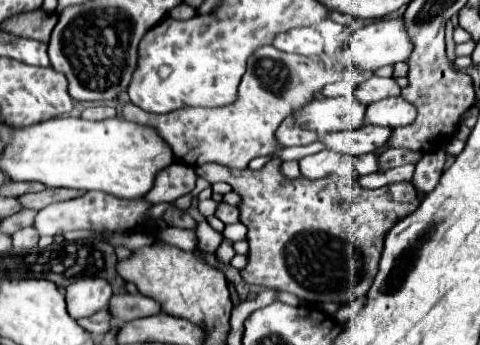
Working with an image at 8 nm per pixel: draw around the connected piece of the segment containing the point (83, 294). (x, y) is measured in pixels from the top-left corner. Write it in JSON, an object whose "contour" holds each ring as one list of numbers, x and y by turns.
{"contour":[[83,278,73,282,69,290,65,290,67,312,73,318,87,318,97,310,105,310,109,306,113,292,107,280,103,278]]}

